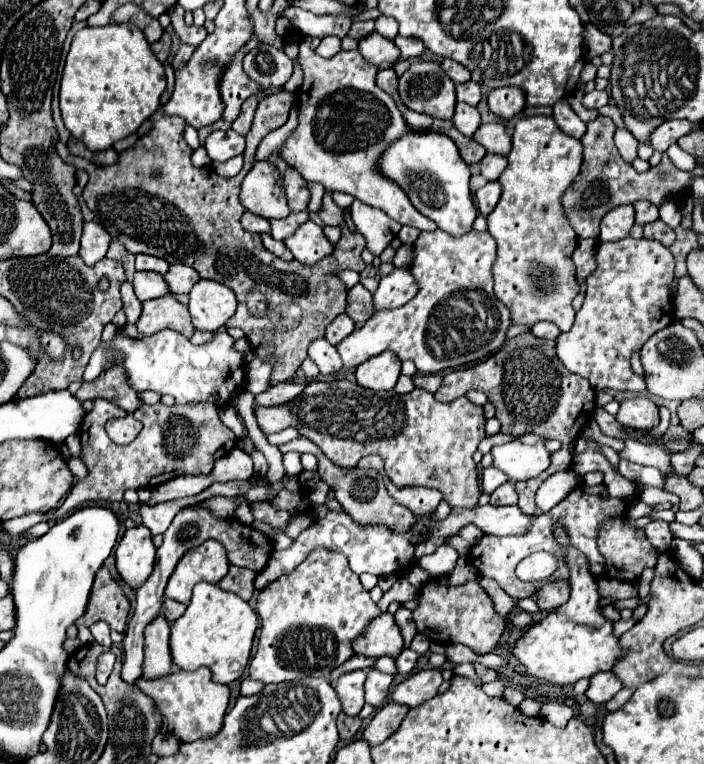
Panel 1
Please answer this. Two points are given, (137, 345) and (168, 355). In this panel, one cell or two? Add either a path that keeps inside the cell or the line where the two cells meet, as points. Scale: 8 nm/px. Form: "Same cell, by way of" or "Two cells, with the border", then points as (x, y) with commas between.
Same cell, by way of (151, 370)

